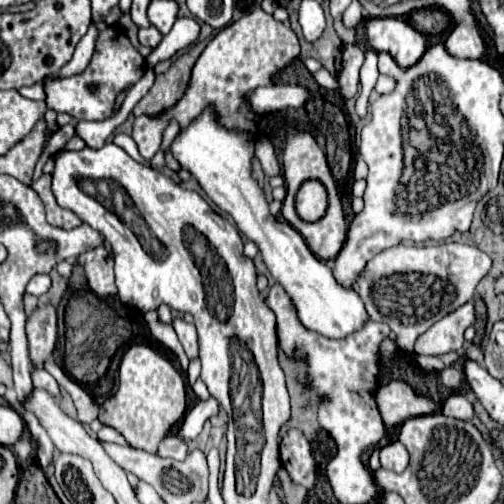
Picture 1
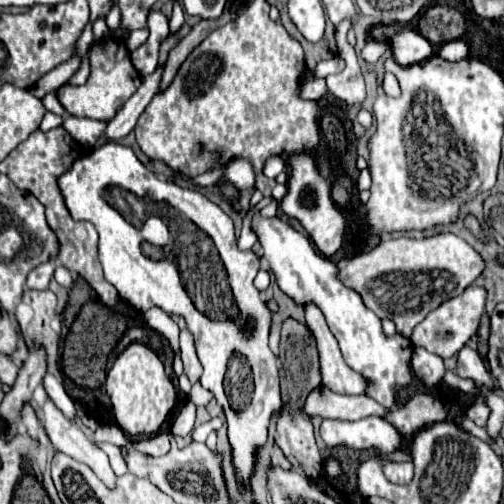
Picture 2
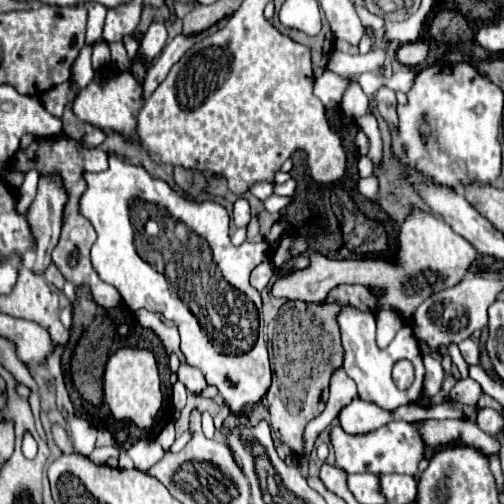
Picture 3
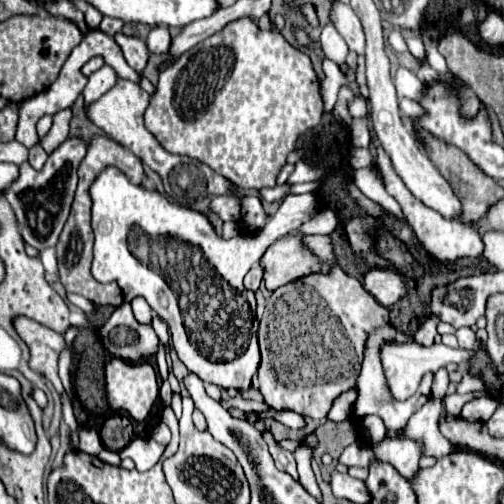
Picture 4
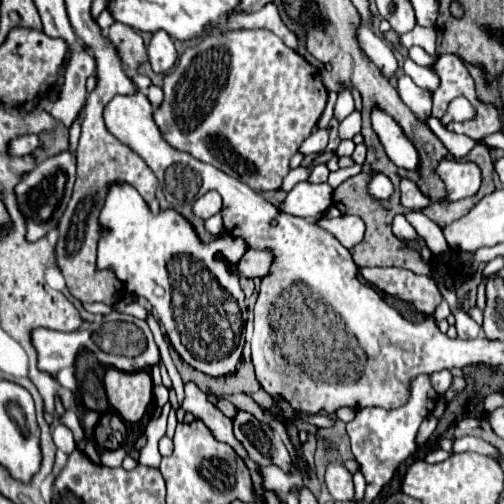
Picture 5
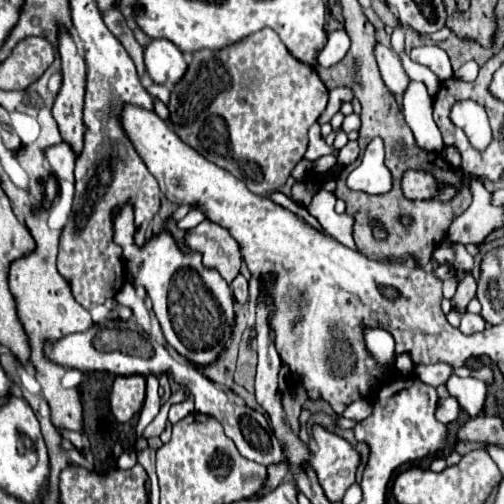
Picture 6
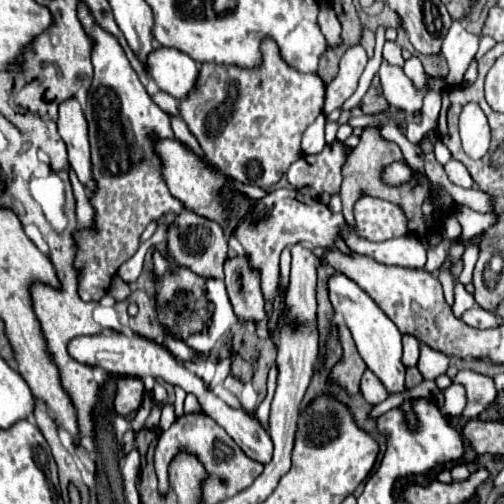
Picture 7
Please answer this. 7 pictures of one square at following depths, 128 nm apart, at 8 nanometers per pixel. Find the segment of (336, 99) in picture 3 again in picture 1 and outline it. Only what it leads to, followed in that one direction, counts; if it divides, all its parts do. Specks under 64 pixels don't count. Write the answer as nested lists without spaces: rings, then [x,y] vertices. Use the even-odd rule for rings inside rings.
[[[276,84],[276,86],[264,86],[254,90],[248,100],[258,114],[274,114],[284,108],[300,108],[308,98],[310,92],[304,86]]]

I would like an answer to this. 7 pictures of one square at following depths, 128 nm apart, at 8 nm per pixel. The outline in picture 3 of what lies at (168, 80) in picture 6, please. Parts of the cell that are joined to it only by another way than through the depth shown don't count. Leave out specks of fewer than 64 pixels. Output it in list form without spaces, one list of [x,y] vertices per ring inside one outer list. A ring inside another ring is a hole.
[[[152,22],[148,32],[142,36],[142,46],[140,46],[142,56],[146,60],[154,60],[162,52],[162,48],[166,44],[166,38],[168,38],[166,26],[162,22]]]

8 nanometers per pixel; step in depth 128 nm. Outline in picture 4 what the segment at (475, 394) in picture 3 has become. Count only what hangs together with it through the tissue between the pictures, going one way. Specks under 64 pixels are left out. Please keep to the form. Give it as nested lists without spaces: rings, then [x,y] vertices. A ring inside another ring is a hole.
[[[468,369],[464,371],[462,381],[456,386],[456,392],[459,394],[478,392],[484,389],[485,386],[482,380],[472,375]]]

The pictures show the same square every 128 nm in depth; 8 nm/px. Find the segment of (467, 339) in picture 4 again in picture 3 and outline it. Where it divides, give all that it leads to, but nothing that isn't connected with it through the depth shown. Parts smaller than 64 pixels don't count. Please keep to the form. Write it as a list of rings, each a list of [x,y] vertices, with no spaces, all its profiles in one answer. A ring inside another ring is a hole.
[[[472,338],[460,342],[460,352],[468,364],[478,364],[478,344]]]

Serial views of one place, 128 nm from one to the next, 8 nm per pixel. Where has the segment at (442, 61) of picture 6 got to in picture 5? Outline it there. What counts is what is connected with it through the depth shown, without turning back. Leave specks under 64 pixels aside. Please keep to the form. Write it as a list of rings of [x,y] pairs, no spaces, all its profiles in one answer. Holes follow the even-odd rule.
[[[410,48],[410,58],[420,66],[432,66],[436,62],[436,56],[428,56],[422,48]]]

